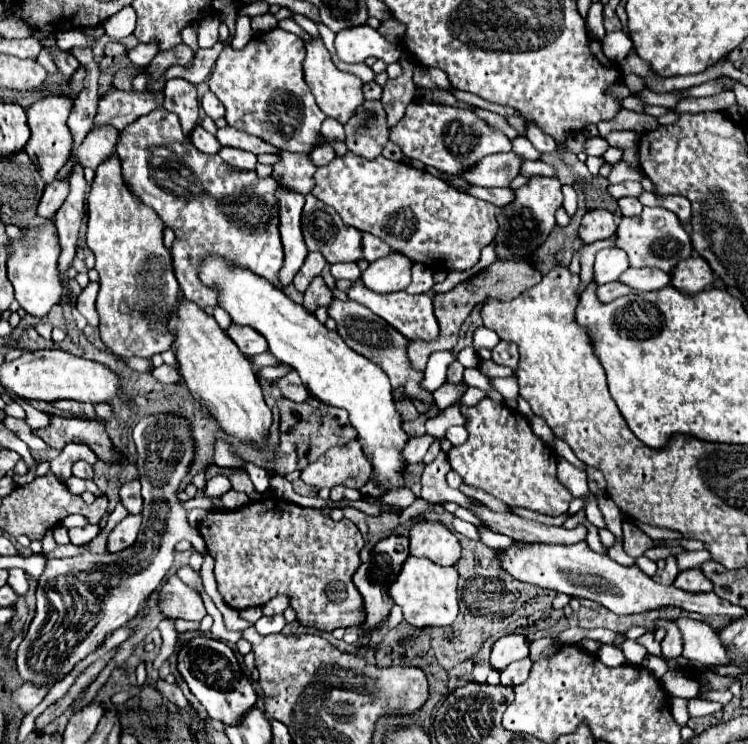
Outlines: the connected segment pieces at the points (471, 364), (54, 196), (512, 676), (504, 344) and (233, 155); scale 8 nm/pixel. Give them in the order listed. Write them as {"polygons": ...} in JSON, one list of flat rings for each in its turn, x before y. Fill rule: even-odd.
{"polygons":[[[472,346,461,350,457,354,457,360,463,365,464,368,475,368,479,364,479,356]],[[55,180,51,184,45,186,45,192,43,192,43,198,39,202,39,208,37,208,37,214,41,218,53,218,55,212,61,208,61,204,65,202,69,194,69,182,67,180]],[[523,658,523,660,519,660,519,662,509,664,509,666,501,672,501,686,511,686,511,688,515,688,515,686,523,684,523,682,527,680,527,676,529,676,531,664,533,664,533,662,531,662,529,658]],[[501,340,495,348,493,348,493,358,491,358,495,364,503,364,503,366,509,366,509,368,517,368,517,362,519,362,519,352,517,352,517,344,513,342,507,342,507,340]],[[223,148,219,152,219,156,227,164,231,164,231,166,235,166,239,170,255,170,255,164,257,164,257,156,255,154,249,154,245,150,237,150,237,148]]]}

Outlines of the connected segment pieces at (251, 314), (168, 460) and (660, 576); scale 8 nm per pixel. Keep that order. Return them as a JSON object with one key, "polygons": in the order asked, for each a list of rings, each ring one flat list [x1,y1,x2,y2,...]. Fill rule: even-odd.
{"polygons":[[[205,256,201,260,201,266,199,266,199,278,207,288,217,290,217,306,221,306,229,314,233,324,249,326,249,328,257,330,267,340,269,352,273,356,277,356,283,364,289,364,299,372,303,384,307,386,307,390,313,398,319,398,321,402,325,402,329,406,347,410,349,422,359,434,359,444,361,444,365,456,375,466,373,478,379,480,385,490,401,488,405,468,403,468,403,462,399,458,401,458,401,450,403,450,403,446,407,444,409,438,401,428,401,416,395,408,395,402,393,402,393,396,391,396,393,388,389,384,387,374,377,364,373,364,371,360,361,358,357,352,349,350,349,346,345,346,343,338,337,332,329,332,321,322,317,322,317,318,313,314,305,314,303,306,299,306,291,298,287,298,283,294,283,290,275,288,269,280,253,274,251,270,245,270,243,266,237,266,235,262,225,260,221,256]],[[147,414,147,416,143,416,143,418,135,424,135,428,133,428,133,440,135,440,135,446,137,446,139,482,141,482,141,486,143,486,143,502,145,502,145,504,143,504,143,512,141,512,141,514,143,514,143,524,141,524,139,538,137,538,137,542,135,542,129,550,123,550,121,554,91,554,91,552,83,552,83,554,79,554,79,556,73,556,73,558,63,558,63,560,49,558,49,560,47,560,45,572,41,574,39,586,37,586,37,614,35,614,33,622,29,624,27,636,23,638,23,642,21,642,19,650,17,650,17,670,19,670,21,678,25,678,27,682,31,682,31,684,35,684,35,686,47,686,47,688,51,688,53,684,57,684,65,674,69,674,69,672,73,670,73,666,75,666,77,662,81,662,87,654,95,652,95,648,97,648,99,644,103,644,105,638,107,638,113,630,125,626,131,618,137,616,137,612,141,610,141,604,143,604,143,602,149,598,149,594,163,582,165,574,167,574,169,568,173,566,173,548,175,548,175,544,177,544,179,540,189,540,195,550,203,550,203,552,205,552,205,568,213,570,213,558,209,556,203,538,199,538,199,532,189,526,189,522,187,522,187,512,185,512,185,508,181,506,181,500,179,500,179,496,177,496,179,484,181,484,181,480,189,474,189,468,191,468,191,464,193,464,193,460,195,460,195,438,193,438,193,434,191,434,191,424,189,424,189,420,187,420,187,418,181,418,181,416,177,416,177,414,157,414,157,416]],[[669,556,667,558,667,570,657,570,657,574,653,576,653,580,655,582,659,582,659,584,673,584,673,580,677,578,677,574,679,574,679,570,677,570,677,562,675,562,675,556]]]}

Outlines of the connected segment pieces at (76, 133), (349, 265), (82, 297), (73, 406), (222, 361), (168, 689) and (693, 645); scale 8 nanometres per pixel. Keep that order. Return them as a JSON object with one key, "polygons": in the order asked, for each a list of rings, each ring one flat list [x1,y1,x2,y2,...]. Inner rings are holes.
{"polygons":[[[89,46,71,48,71,54,77,58,77,62,81,62,81,66,87,68,85,86,79,92,79,96,75,98,73,112,69,116,69,128,71,128,71,134,75,138,75,148,77,148,83,142,83,138,89,134,89,130,91,130,93,114,97,114,97,100,99,100,97,78,99,78,99,66,93,60,93,54,91,54]],[[341,262,341,264,333,264,331,266,331,274,333,278,347,278,347,280,359,280,361,278,361,270,355,262]],[[91,282,91,284,77,296,77,310,89,320,91,326,97,326,97,324,99,324,99,316,97,316,97,310,95,310,97,292,99,292,99,284,97,284,97,282]],[[57,400,53,402,55,408,59,410,65,410,73,416,79,416,79,418,93,418,95,416,95,410,93,410,93,404,87,404,87,402,77,402,77,400]],[[181,298,171,312,167,326,173,334,179,372,193,398,215,416,227,434,265,444,267,430,271,428,271,410,263,400,257,374,251,362,233,346,233,340,217,326,215,318,205,314,197,304]],[[157,680,155,688,163,694,165,700,175,704,179,710,185,710,189,706,189,700,183,696,183,692,181,692,181,688,177,684,167,684,165,680]],[[677,618,675,624,683,634,683,656,689,660,697,660,709,666,727,666,731,660,721,638,711,630,709,624,691,620,691,618]]]}

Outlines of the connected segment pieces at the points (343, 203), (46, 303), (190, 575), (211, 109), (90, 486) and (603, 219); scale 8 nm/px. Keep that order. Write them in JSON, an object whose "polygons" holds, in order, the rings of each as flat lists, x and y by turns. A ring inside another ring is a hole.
{"polygons":[[[347,152,343,158,335,158,327,166,317,168,315,188,311,194,327,206,335,208,335,212,349,226,361,232,369,232,383,242,389,242,389,246,393,246,397,252,405,254,413,262,439,266,441,270,469,270,473,264,479,262,481,250,491,244,493,234,497,232,497,208,493,204,457,192,443,180,427,174,425,170,417,170,403,162,387,160,383,156,365,160,353,152]],[[45,220,41,224,23,224,23,236,17,240,9,240,9,260,7,260,7,278,15,288,15,298,21,308,37,318,45,318,49,310,59,304,63,296,63,286,59,282,57,258,61,254,59,236,53,220]],[[191,566,179,568,179,570,177,570,177,576,179,576,185,584,189,584,193,590,201,590,201,588,203,588,203,586,201,586,201,576,199,576,199,572,195,572]],[[211,90,203,94,203,98,201,98,201,108,203,108,205,114,207,114,209,118,213,118,213,120,217,120,217,118,221,118,221,116,225,114,225,110,223,110,223,106,221,106,221,100,217,100]],[[71,476,71,478,65,481,65,485,69,488,69,491,75,495,81,495,85,491,93,492,96,497,104,495,90,479,80,479]],[[589,210,579,226,579,238,585,244,593,244,597,240,607,240,615,234,615,218,607,210]]]}

